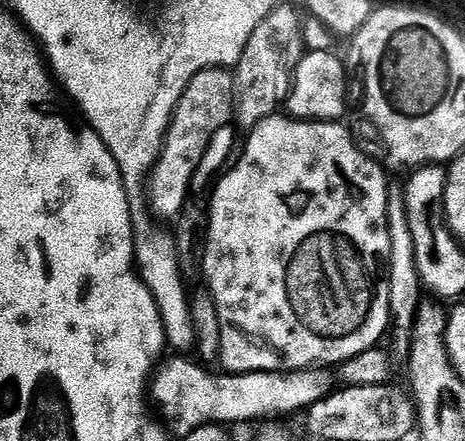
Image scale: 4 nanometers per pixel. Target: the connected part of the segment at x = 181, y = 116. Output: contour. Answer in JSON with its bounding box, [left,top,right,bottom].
[146,69,233,219]

